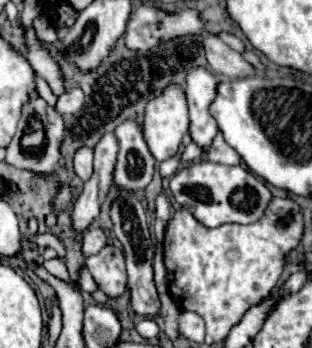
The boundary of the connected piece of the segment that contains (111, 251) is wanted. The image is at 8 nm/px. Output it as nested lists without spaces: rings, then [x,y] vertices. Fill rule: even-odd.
[[[106,246],[98,254],[86,260],[86,268],[110,298],[116,298],[124,292],[126,286],[126,264],[124,252],[116,246]]]

